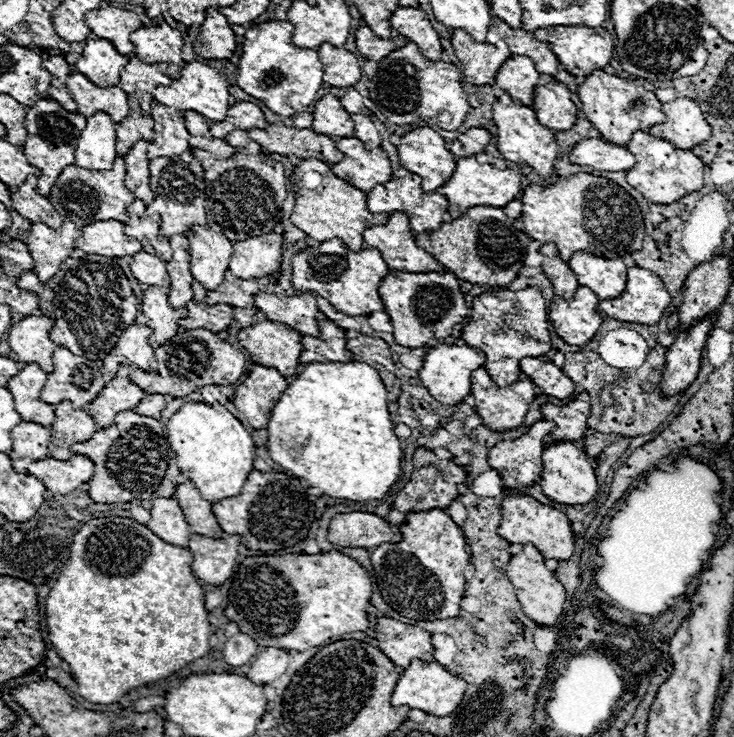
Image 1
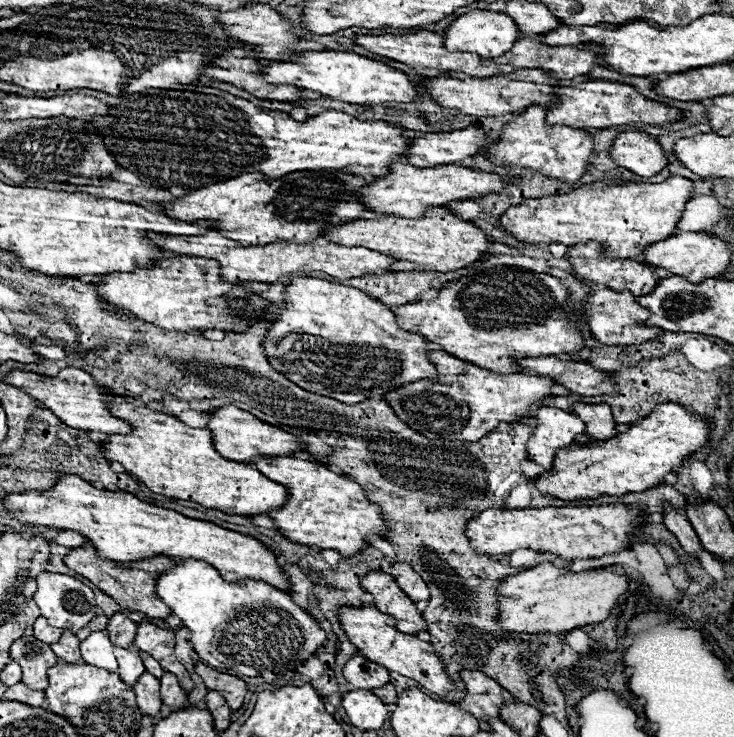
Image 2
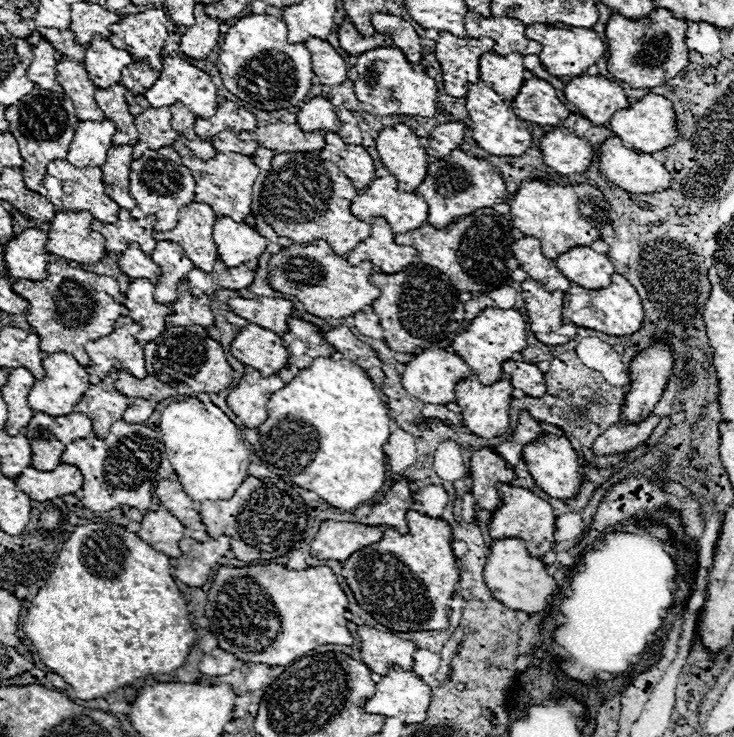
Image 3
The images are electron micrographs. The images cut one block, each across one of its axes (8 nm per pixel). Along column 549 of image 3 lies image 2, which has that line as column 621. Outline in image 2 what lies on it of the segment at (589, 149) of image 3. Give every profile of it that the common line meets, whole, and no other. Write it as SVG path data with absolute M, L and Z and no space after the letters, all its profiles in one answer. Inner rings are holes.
M640 130L620 132L610 148L610 156L618 166L648 178L668 166L668 158L660 142Z

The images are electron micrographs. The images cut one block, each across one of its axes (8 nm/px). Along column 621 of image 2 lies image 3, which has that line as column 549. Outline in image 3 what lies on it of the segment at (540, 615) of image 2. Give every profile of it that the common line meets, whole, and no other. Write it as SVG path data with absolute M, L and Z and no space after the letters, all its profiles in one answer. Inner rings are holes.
M518 538L494 540L484 568L484 582L492 596L500 600L506 608L522 610L526 614L542 612L548 604L548 596L556 588L556 580L546 572L544 562L540 558L532 558L526 550L526 544Z

